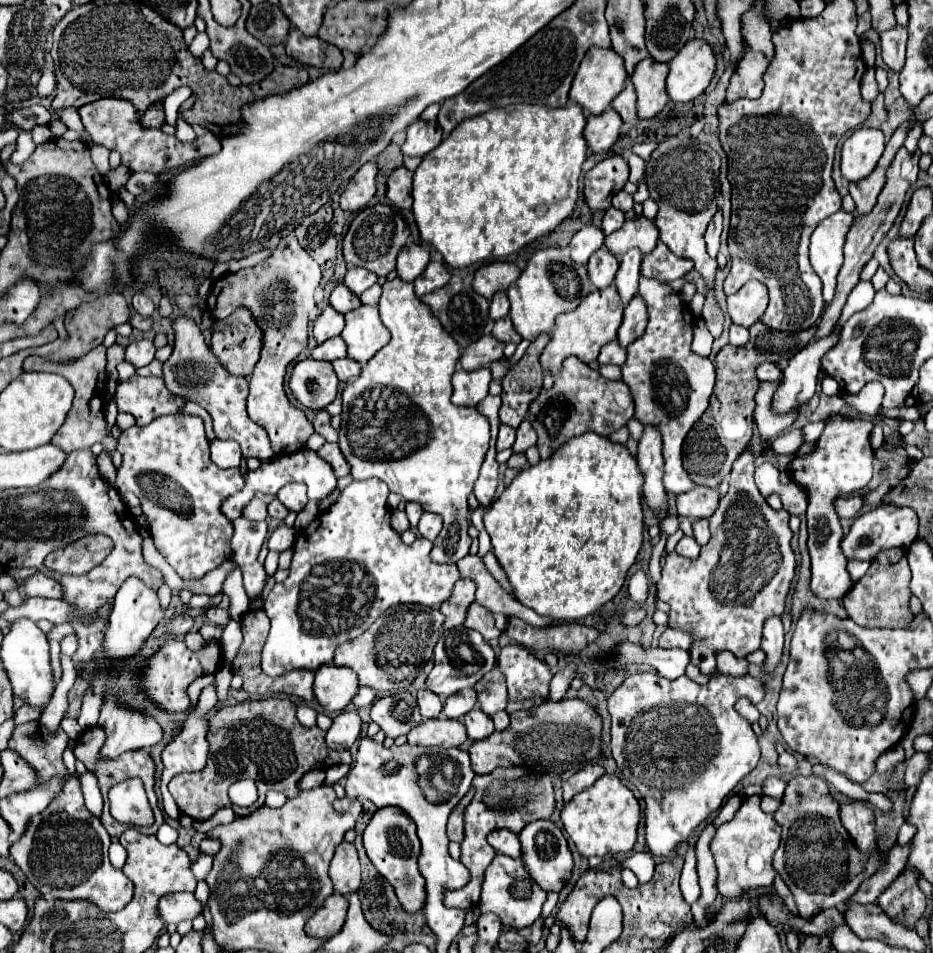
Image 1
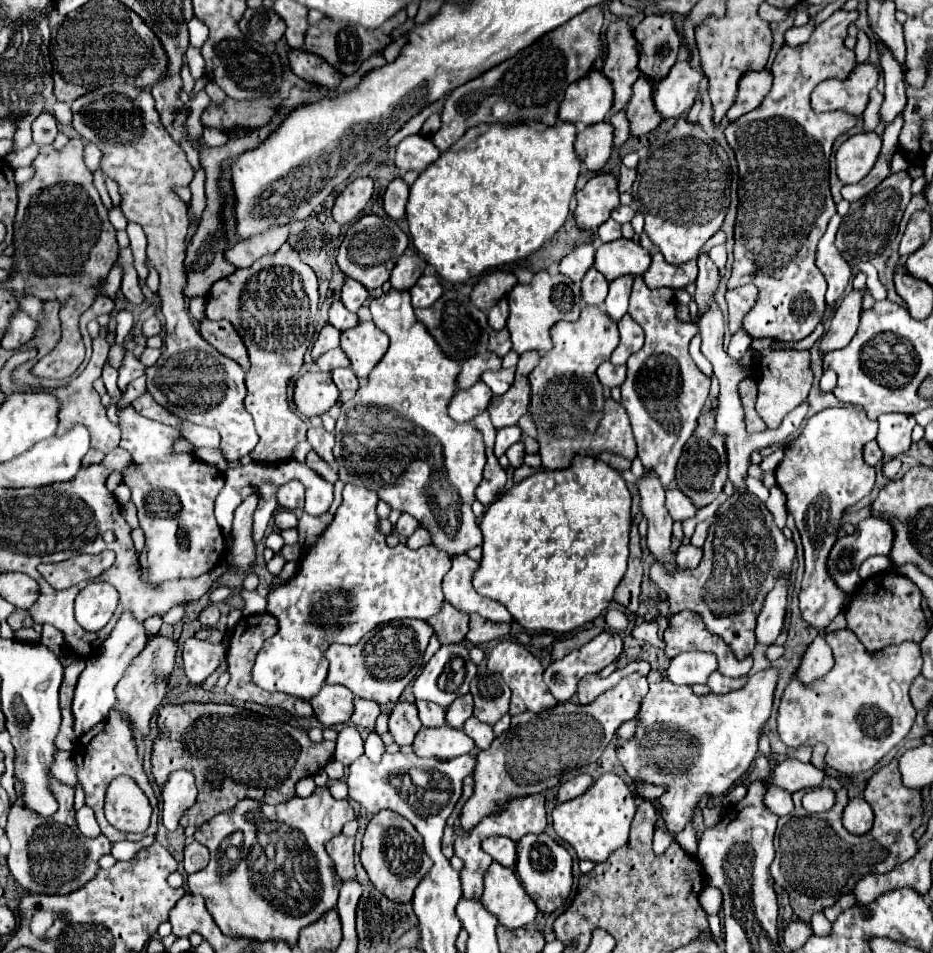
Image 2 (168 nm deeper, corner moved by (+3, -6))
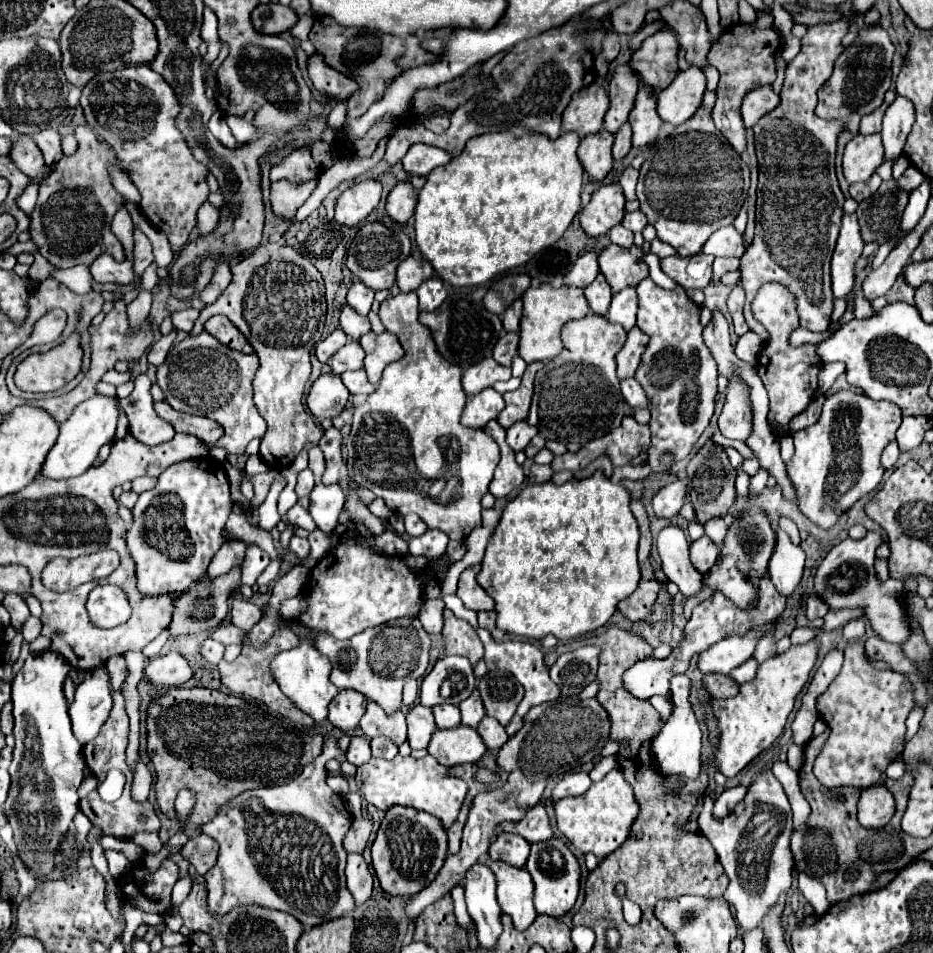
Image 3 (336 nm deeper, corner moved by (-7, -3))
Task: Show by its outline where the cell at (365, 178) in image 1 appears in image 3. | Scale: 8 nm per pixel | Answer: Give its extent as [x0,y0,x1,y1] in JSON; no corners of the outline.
[335,181,381,227]

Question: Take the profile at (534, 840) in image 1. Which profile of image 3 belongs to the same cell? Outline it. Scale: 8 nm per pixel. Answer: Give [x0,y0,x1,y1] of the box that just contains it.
[527,839,579,917]

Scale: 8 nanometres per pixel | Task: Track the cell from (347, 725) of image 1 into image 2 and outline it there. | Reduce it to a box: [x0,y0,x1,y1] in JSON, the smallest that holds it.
[335,726,363,766]

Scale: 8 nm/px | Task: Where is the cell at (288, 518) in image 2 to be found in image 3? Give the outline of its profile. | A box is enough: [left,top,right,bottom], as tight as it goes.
[285,503,317,533]

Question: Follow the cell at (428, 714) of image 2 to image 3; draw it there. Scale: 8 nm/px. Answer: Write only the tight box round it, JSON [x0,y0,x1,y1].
[433,703,461,729]

